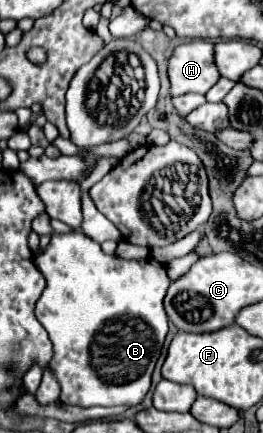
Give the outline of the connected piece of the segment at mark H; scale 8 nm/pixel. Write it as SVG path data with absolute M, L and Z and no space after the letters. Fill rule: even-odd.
M190 41L174 49L168 65L172 97L184 93L206 93L220 79L214 63L214 43Z

